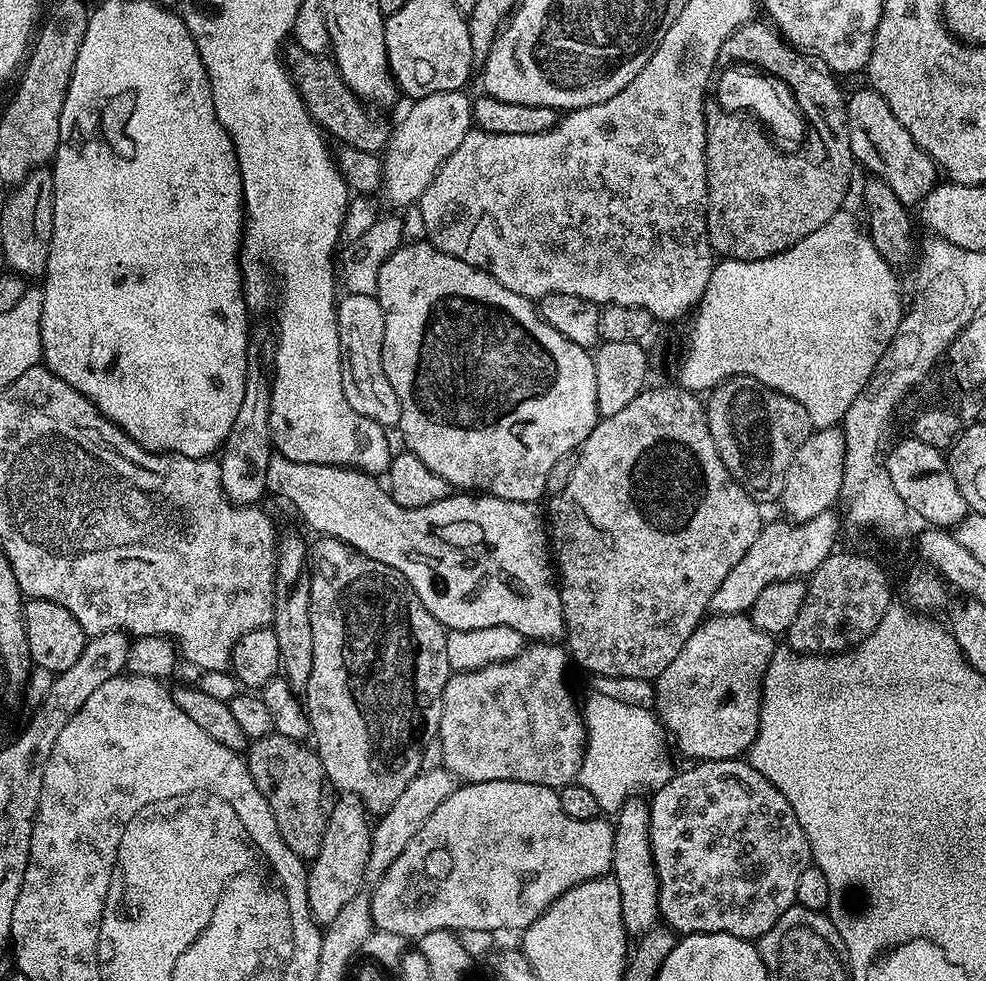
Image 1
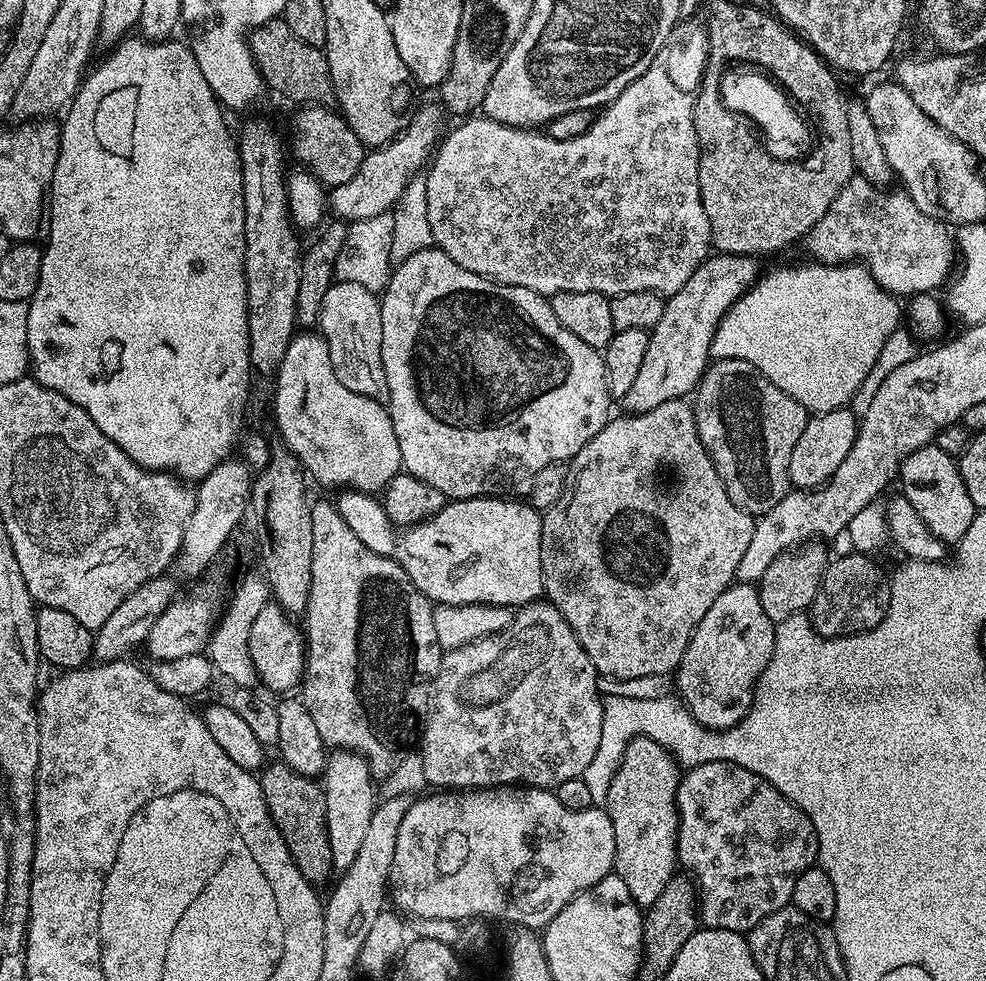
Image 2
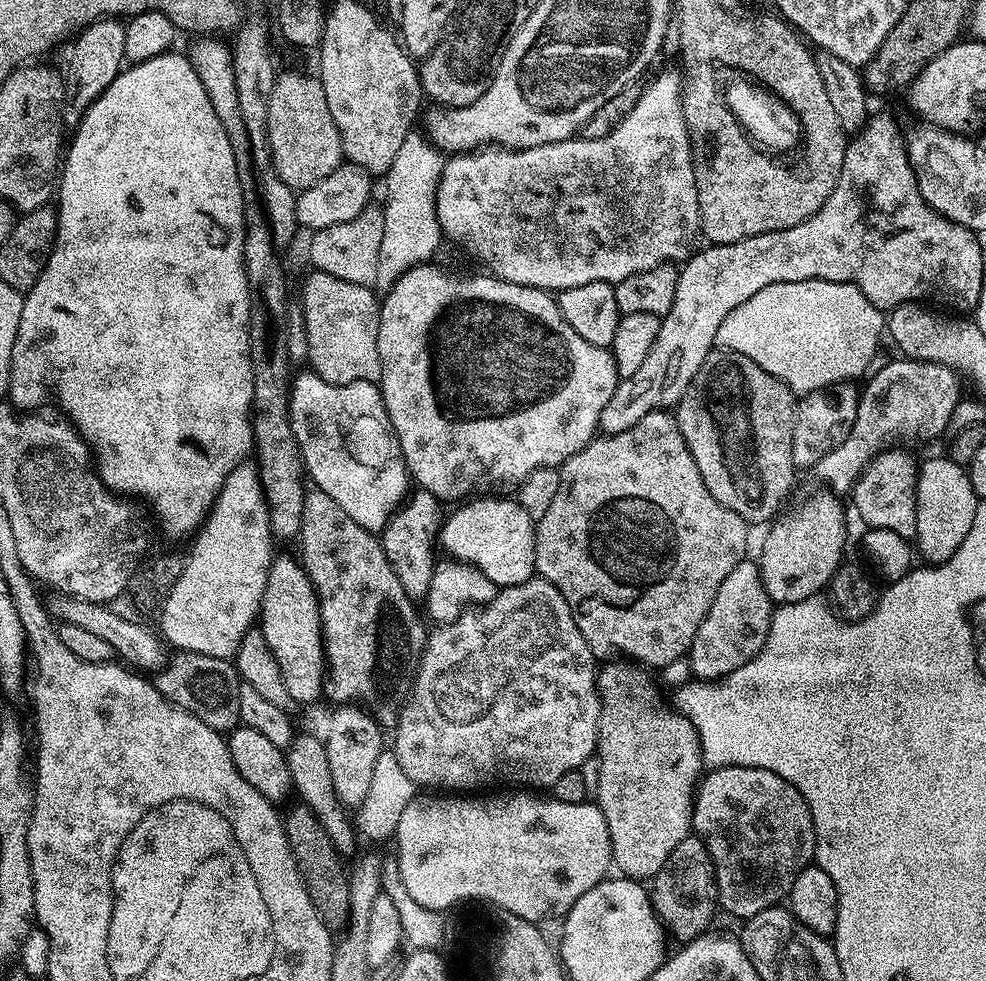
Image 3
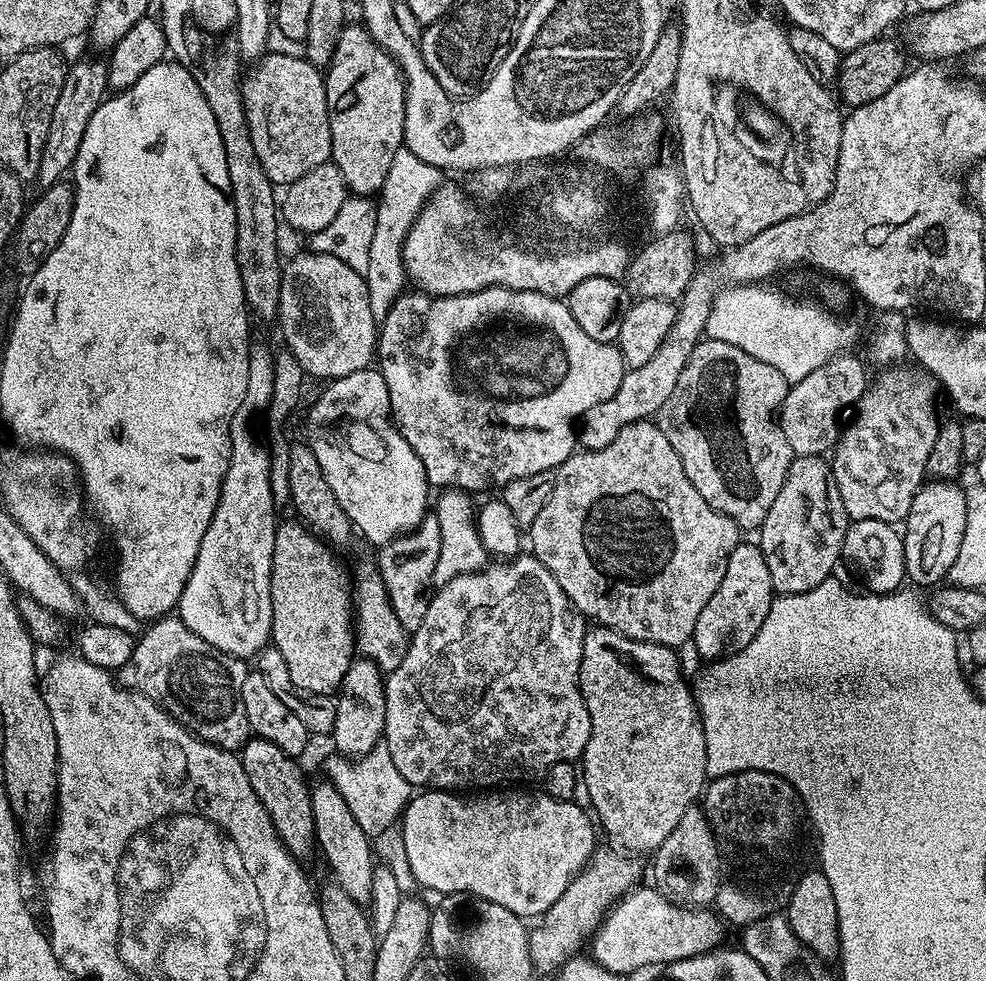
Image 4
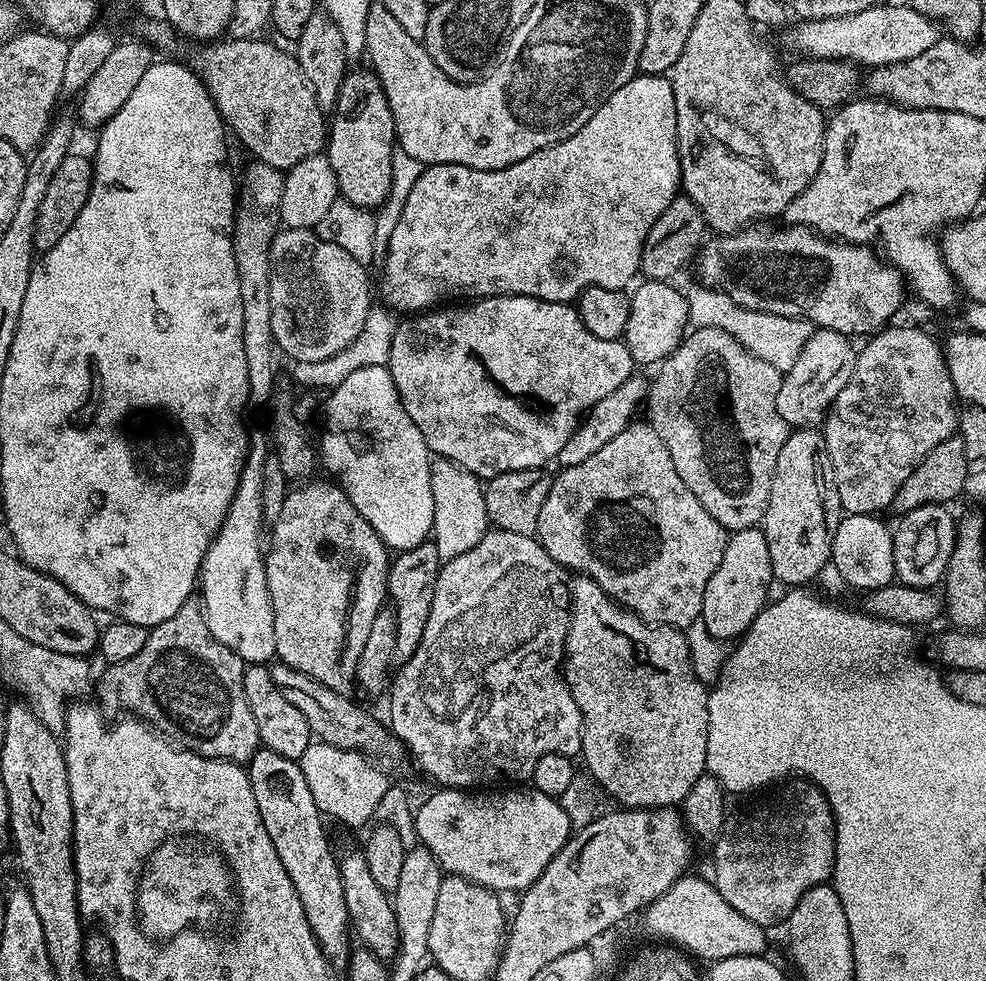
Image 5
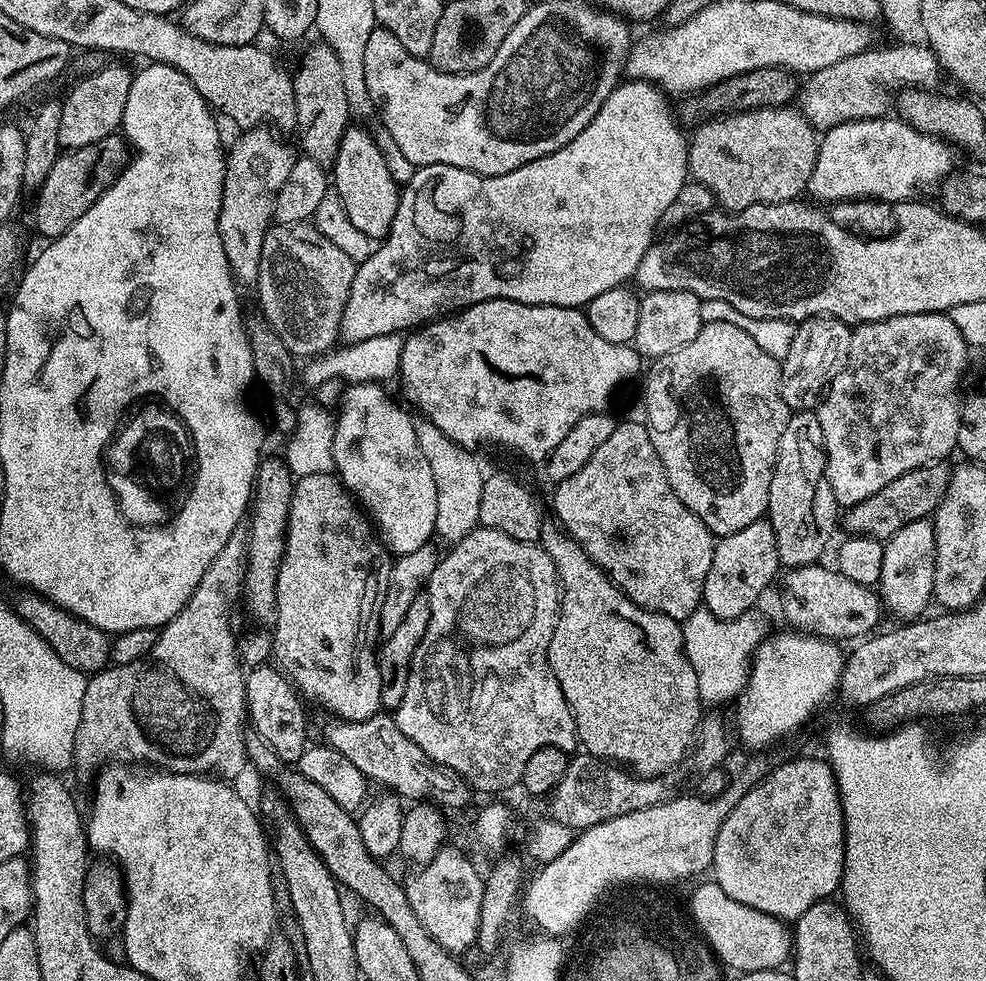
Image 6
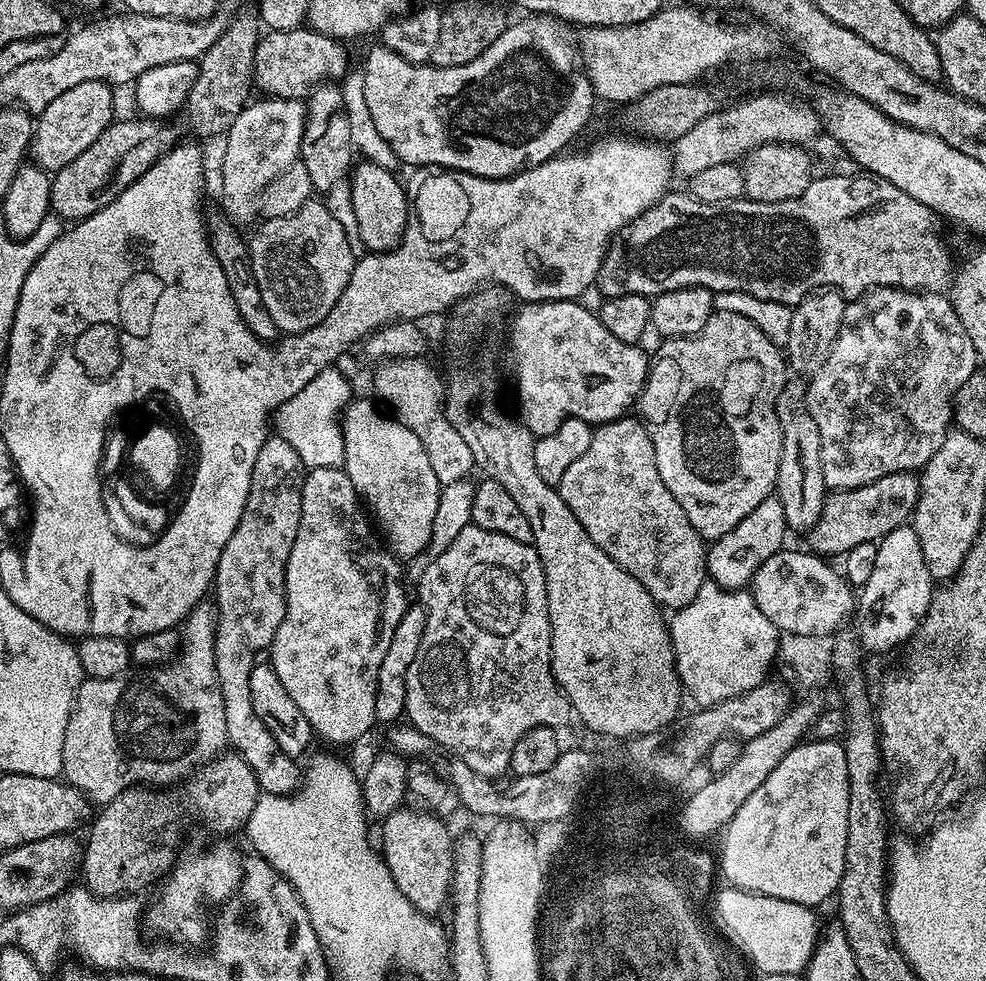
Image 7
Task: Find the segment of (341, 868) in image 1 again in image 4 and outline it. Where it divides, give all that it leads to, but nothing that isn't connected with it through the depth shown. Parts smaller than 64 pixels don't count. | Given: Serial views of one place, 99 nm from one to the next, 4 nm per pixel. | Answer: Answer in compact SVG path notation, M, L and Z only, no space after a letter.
M353 659L350 670L346 670L334 700L336 717L330 733L330 740L336 743L335 751L339 755L349 758L365 756L382 740L386 722L385 679L385 673L373 660Z

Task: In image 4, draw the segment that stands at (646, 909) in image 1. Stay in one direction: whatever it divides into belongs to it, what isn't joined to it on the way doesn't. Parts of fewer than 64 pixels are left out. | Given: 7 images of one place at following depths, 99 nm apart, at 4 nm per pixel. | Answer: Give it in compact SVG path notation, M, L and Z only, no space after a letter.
M599 626L589 627L585 631L582 666L580 667L580 693L586 702L586 710L590 714L590 742L586 742L586 750L582 757L582 788L585 793L588 791L588 800L592 803L593 808L591 811L594 813L599 827L604 827L612 835L611 843L617 849L628 854L655 853L656 849L662 846L662 842L666 842L666 838L670 838L670 834L674 831L674 826L678 826L682 814L686 814L686 810L701 799L706 781L709 779L706 770L706 734L700 721L700 710L696 707L696 698L689 681L687 684L684 679L686 676L680 667L680 658L675 648L626 638L614 630Z

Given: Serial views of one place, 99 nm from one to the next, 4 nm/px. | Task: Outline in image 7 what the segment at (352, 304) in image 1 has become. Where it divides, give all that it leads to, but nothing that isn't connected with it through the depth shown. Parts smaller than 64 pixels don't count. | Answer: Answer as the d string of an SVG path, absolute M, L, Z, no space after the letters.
M307 200L289 216L267 217L264 225L250 236L248 253L254 278L258 278L258 290L262 290L262 302L266 302L270 318L274 318L277 329L284 334L299 334L322 322L322 318L330 314L334 302L338 302L342 290L346 290L346 282L350 282L350 274L357 262L357 257L352 256L353 241L342 230L338 218L330 214L327 203L320 201L319 204L318 200Z

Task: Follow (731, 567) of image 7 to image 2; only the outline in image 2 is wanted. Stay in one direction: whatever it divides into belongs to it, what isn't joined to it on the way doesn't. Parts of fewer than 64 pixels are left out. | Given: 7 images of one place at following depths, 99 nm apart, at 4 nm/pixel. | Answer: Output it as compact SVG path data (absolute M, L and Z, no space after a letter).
M734 582L726 590L722 590L722 594L718 594L718 598L710 605L710 610L706 610L702 622L698 622L686 646L686 654L682 654L682 662L674 673L674 688L679 699L684 701L692 717L703 728L733 728L748 713L758 678L762 670L766 670L774 654L775 637L776 624L770 618L766 618L766 610L762 610L760 589L756 584Z

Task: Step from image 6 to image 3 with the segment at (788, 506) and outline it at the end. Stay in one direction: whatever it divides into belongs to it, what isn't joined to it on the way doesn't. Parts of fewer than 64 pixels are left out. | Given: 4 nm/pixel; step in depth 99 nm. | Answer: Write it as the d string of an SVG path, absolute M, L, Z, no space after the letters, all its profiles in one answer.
M827 495L812 496L802 501L793 512L785 511L771 521L772 529L764 536L758 563L762 586L773 605L802 602L823 593L845 559L844 508L836 501L839 499L835 495Z

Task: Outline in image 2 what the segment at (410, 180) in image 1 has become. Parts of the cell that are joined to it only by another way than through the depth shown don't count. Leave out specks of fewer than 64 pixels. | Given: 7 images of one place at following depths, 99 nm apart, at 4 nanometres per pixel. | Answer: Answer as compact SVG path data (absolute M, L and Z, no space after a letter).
M428 104L425 108L417 107L408 121L408 127L396 139L385 144L383 148L371 149L365 155L362 166L358 168L358 174L354 174L350 182L342 182L342 186L327 193L326 208L335 219L351 222L362 218L374 218L395 208L400 196L406 190L408 181L419 173L416 171L420 167L423 169L429 163L445 131L445 109L433 104Z

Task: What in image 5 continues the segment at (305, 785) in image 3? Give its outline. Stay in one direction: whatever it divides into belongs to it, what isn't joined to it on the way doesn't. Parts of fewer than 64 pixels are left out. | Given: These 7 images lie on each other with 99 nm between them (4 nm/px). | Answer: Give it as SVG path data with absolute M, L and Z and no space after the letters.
M359 847L352 848L349 852L341 851L338 863L342 874L342 894L346 894L346 914L355 939L357 936L359 943L373 952L377 960L391 961L396 955L400 939L389 893L384 892L378 882L374 882L374 877L370 875L370 865L366 863Z

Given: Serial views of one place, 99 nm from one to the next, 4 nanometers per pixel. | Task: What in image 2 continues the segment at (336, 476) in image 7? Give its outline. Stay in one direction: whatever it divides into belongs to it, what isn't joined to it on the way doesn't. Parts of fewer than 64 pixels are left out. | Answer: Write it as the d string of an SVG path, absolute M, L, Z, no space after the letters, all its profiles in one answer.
M269 602L266 606L262 606L262 610L258 610L258 618L254 618L254 626L250 626L250 634L248 635L248 645L250 646L250 658L254 662L254 668L256 670L256 676L259 680L259 683L263 685L265 689L269 693L277 694L276 692L284 692L280 694L288 694L291 688L299 689L301 687L303 678L304 678L304 665L306 663L306 636L305 633L302 631L301 625L297 623L295 619L289 617L288 613L284 611L283 608L280 607L279 604L275 602Z

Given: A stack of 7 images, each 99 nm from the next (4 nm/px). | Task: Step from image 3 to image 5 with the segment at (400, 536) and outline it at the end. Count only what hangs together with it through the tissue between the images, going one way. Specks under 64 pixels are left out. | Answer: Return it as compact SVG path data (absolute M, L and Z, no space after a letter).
M432 539L423 540L418 546L391 557L388 565L388 594L390 607L396 614L393 665L404 664L418 650L422 634L426 634L426 618L430 618L430 606L434 602L434 586L442 561L438 558L438 546Z

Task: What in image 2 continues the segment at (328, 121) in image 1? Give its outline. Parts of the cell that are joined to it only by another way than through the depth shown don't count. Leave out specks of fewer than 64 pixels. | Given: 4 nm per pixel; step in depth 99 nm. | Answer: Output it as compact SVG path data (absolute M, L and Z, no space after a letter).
M279 16L268 20L264 26L253 29L249 33L249 44L252 56L255 58L257 66L259 66L261 79L271 91L274 89L284 97L304 106L322 106L333 101L332 75L323 49L302 42L291 30L289 24L284 21L283 17Z

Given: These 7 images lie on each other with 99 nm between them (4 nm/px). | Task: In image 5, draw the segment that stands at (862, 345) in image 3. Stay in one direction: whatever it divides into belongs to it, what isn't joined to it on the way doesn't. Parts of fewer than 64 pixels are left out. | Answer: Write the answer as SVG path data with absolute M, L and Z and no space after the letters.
M695 286L687 289L688 318L696 328L717 328L726 330L750 354L762 358L762 362L770 362L781 374L788 372L794 362L798 362L798 354L802 354L802 346L812 336L813 325L799 316L783 316L782 314L766 314L758 310L746 310L746 306L738 306L730 294L720 292L717 288Z

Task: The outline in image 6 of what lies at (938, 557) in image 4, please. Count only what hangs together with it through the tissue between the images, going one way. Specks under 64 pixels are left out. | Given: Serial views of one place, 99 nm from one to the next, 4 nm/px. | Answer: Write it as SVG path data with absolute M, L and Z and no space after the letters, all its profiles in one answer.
M931 519L915 520L898 534L894 534L884 544L884 557L882 558L882 574L878 591L885 609L888 608L899 619L911 622L921 615L920 612L927 606L928 600L933 599L932 583L934 582L934 526Z

